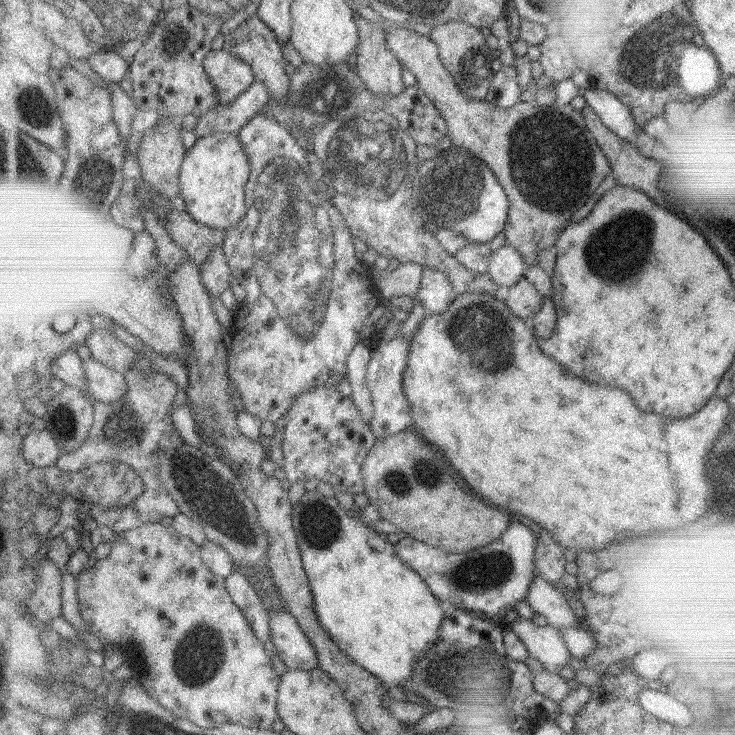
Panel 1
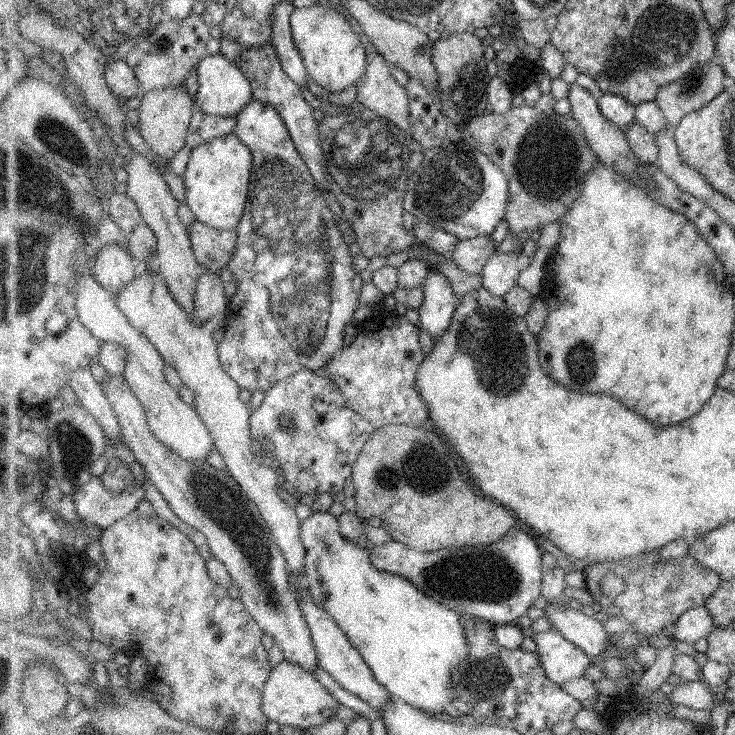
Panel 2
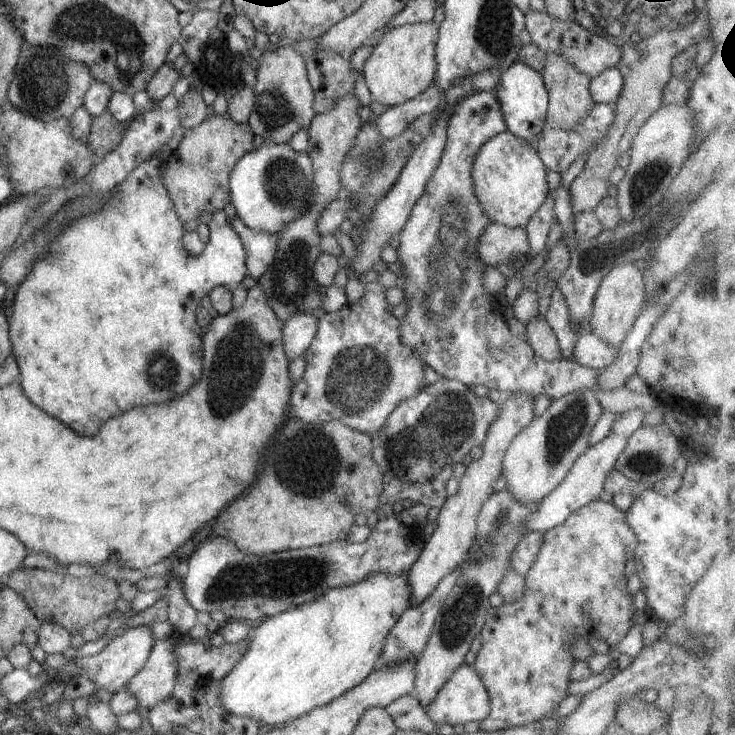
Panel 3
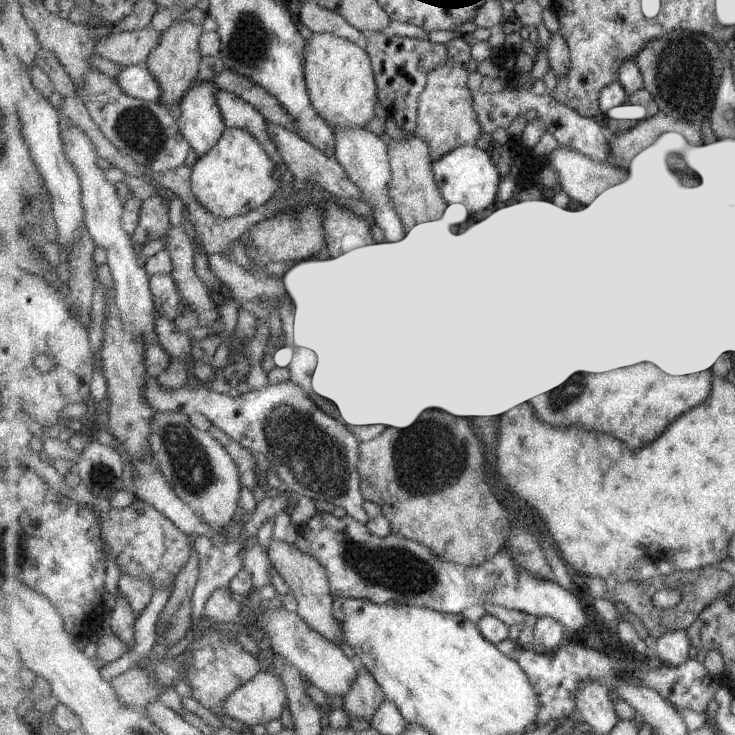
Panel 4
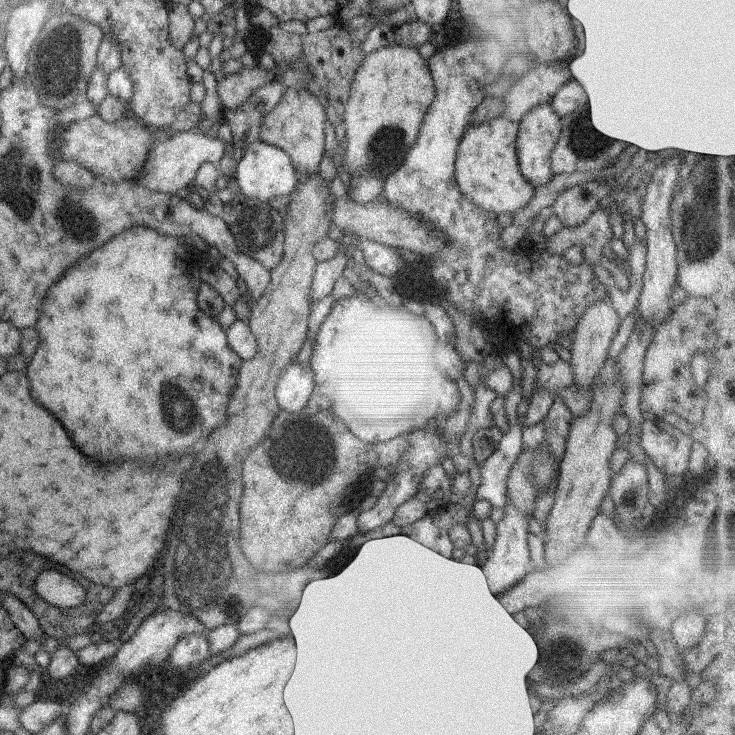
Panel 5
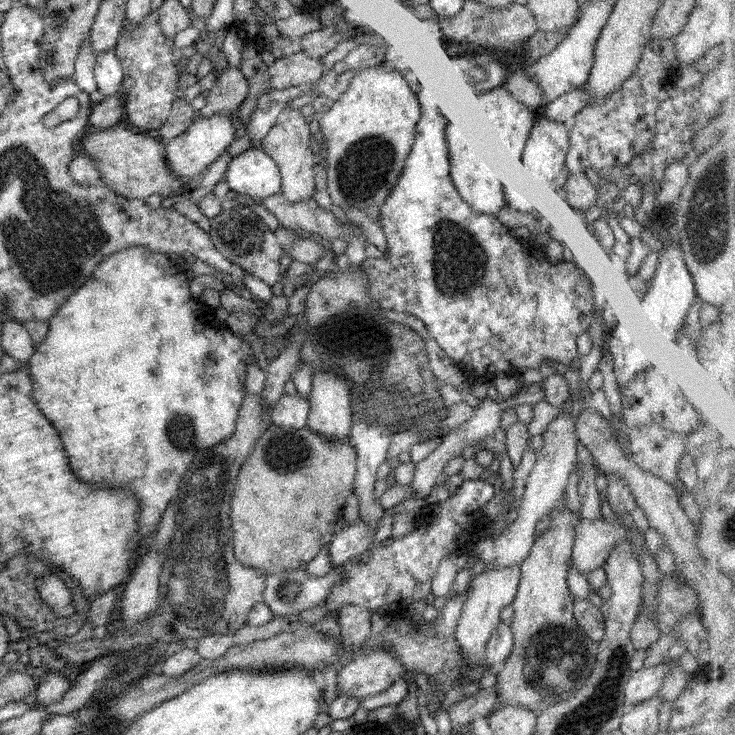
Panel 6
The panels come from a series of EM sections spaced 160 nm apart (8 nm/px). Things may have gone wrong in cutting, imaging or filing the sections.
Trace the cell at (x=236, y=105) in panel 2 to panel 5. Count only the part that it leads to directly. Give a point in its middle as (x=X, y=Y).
(x=535, y=133)

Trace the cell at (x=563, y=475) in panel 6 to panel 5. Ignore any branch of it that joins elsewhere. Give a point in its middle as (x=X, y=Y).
(x=592, y=334)

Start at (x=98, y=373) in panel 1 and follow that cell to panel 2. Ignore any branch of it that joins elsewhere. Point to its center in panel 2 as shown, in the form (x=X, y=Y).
(x=208, y=498)

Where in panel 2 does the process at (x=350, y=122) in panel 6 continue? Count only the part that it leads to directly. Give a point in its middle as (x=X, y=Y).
(x=330, y=43)

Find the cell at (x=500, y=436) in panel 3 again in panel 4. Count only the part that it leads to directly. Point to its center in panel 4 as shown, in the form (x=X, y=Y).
(x=305, y=576)

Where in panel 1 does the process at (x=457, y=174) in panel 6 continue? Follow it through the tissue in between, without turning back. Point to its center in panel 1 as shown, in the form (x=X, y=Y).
(x=214, y=179)

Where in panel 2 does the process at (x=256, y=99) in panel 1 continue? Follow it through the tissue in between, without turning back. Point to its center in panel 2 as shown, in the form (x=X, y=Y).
(x=204, y=127)

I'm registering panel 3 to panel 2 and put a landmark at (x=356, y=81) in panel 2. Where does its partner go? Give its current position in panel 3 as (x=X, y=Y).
(x=378, y=81)

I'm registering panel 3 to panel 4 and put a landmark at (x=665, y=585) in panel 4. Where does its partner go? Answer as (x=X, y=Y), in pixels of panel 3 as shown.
(x=69, y=585)

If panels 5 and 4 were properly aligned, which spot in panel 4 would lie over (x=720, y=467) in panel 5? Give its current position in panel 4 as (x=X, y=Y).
(x=14, y=467)

